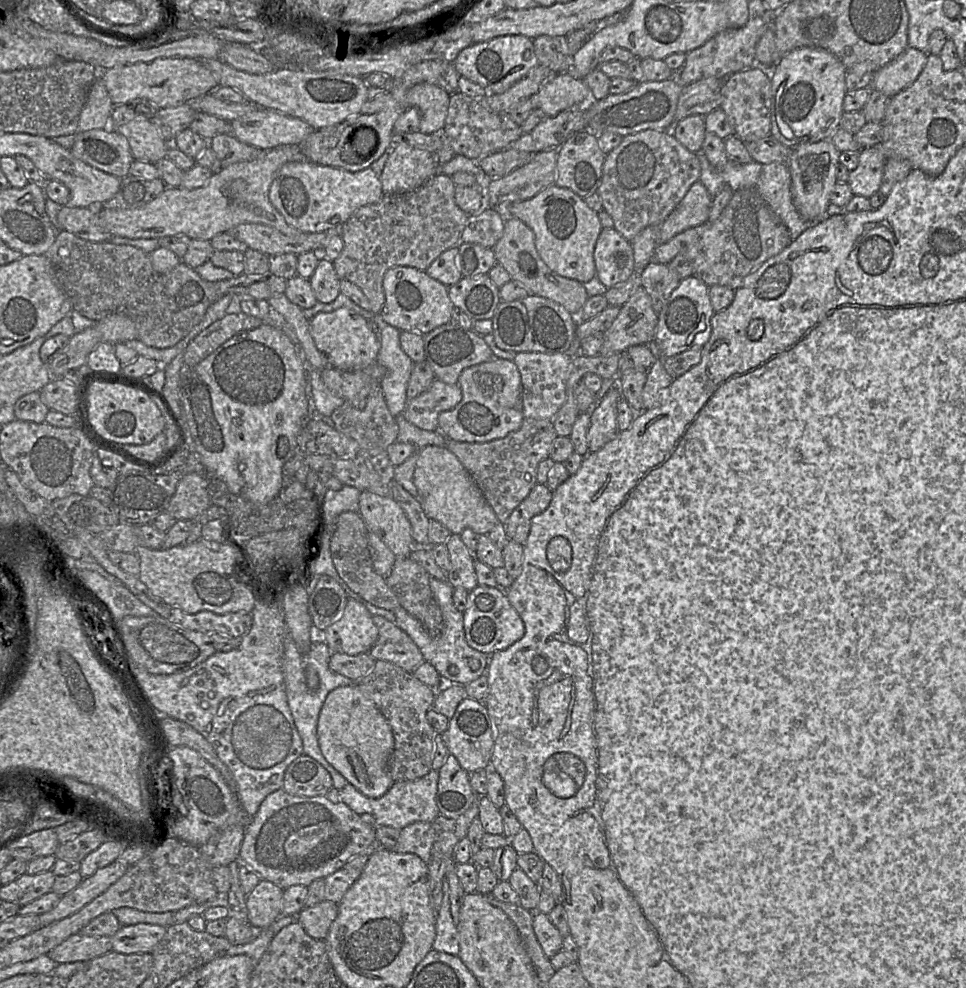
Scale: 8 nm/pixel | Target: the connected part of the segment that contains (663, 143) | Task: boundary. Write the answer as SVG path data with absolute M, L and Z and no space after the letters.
M648 129L624 136L620 144L606 154L601 183L596 193L600 196L603 210L614 222L614 229L626 240L631 240L649 226L661 225L687 194L690 187L699 181L701 164L696 153L686 149L671 130Z

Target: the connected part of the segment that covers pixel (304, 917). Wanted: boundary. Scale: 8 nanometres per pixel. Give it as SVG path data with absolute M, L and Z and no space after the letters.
M323 900L314 906L304 907L297 915L297 921L310 937L325 940L337 914L338 904Z

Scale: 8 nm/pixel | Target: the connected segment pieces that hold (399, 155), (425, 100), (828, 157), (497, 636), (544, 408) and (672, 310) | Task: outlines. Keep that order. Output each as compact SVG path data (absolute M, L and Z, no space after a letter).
M406 143L390 149L380 181L384 195L414 191L438 173L436 155Z
M421 82L412 86L406 96L407 107L416 107L420 111L418 132L441 133L447 116L450 94L436 84Z
M830 139L803 143L792 148L788 168L791 176L793 202L799 214L810 223L827 216L827 208L831 204L830 196L837 183L840 153Z
M478 584L469 591L468 606L463 612L463 621L468 645L485 654L506 649L521 639L525 633L524 622L511 605L506 593L487 585Z
M516 353L513 362L521 375L524 418L553 419L566 401L566 385L572 358L569 353Z
M696 276L680 281L658 314L654 343L660 357L671 357L693 347L703 347L711 335L711 318L715 311L709 297L709 287Z

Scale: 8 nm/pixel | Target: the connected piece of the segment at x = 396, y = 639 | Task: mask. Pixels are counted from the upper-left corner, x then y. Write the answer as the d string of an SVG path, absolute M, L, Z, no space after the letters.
M373 616L378 638L368 652L376 660L389 661L413 673L425 659L411 637L400 627L382 616Z

